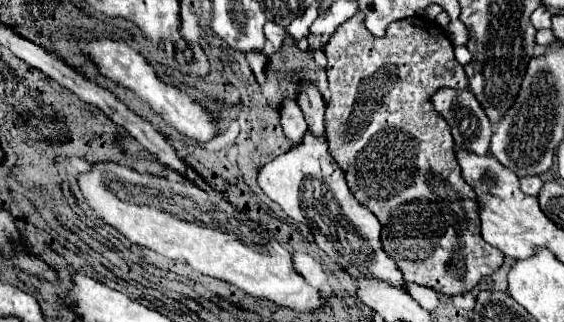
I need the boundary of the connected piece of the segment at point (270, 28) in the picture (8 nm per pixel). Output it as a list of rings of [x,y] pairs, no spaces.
[[[267,22],[267,24],[265,24],[265,36],[267,36],[267,40],[273,44],[275,50],[279,50],[281,44],[283,44],[283,40],[287,38],[285,32],[287,32],[287,30],[285,30],[283,26],[275,24],[275,22]]]

